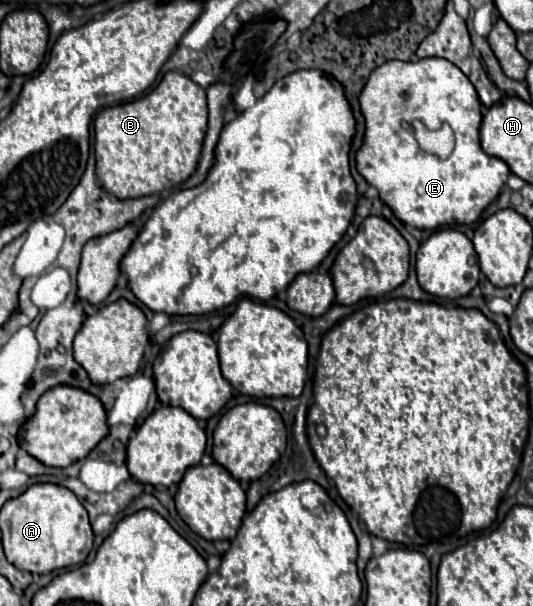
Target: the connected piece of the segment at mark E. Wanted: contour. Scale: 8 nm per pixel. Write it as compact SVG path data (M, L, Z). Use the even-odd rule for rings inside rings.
M424 58L418 62L402 62L402 60L384 62L368 76L358 96L358 102L366 122L366 130L364 130L364 142L356 152L356 170L364 176L364 180L370 186L378 190L380 200L390 206L390 210L400 222L410 224L418 230L436 230L452 222L472 224L480 218L486 206L500 194L510 174L510 168L500 158L488 156L480 148L478 130L482 122L482 104L478 100L472 82L468 82L468 78L464 78L464 74L460 74L460 70L452 66L452 62L444 58ZM412 114L428 130L438 130L444 122L450 124L456 136L456 146L450 158L438 160L436 156L426 154L418 148L412 128L412 120L414 120Z

